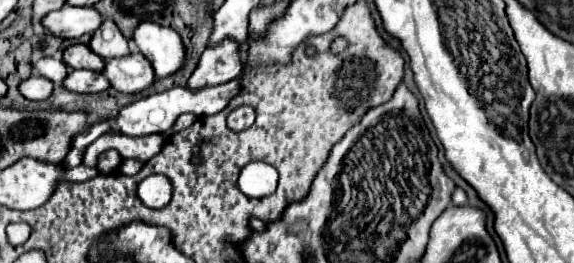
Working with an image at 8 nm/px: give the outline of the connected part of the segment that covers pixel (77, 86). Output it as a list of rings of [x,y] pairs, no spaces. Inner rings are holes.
[[[86,69],[70,71],[68,77],[60,85],[68,91],[74,91],[74,93],[100,93],[110,87],[108,79],[104,79],[102,73],[86,71]]]

